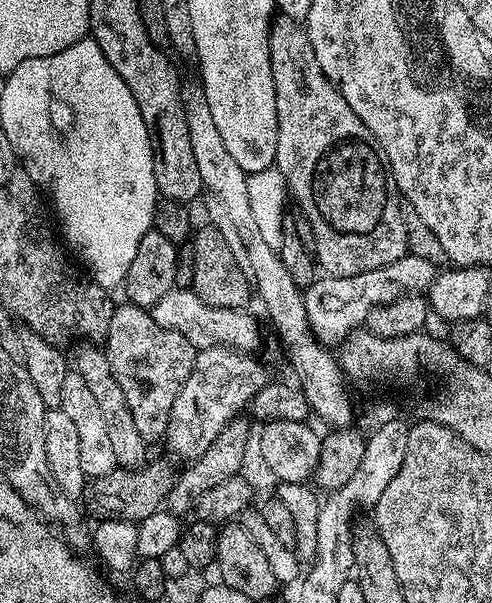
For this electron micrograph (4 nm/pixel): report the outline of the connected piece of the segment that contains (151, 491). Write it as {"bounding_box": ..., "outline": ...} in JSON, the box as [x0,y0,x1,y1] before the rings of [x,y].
{"bounding_box":[79,460,175,523],"outline":[[[150,460],[145,468],[123,469],[118,467],[107,471],[107,475],[88,478],[79,498],[84,512],[88,516],[90,513],[93,519],[138,523],[147,519],[153,512],[160,510],[166,504],[173,486],[175,469],[173,473],[172,467],[167,462],[152,461]]]}

